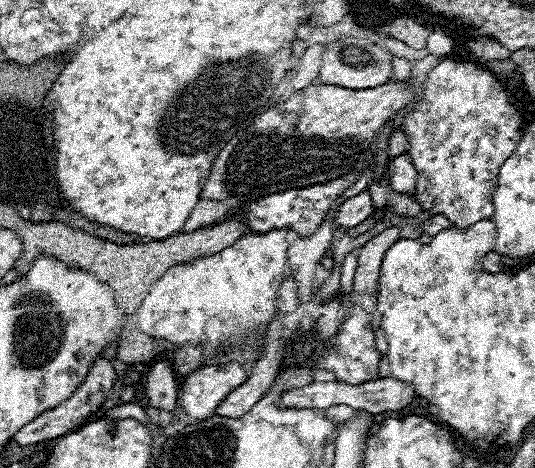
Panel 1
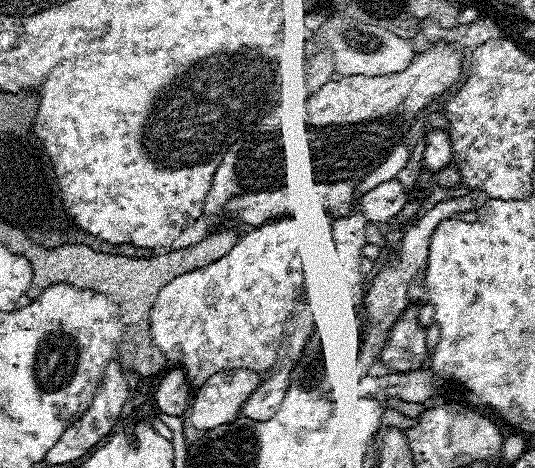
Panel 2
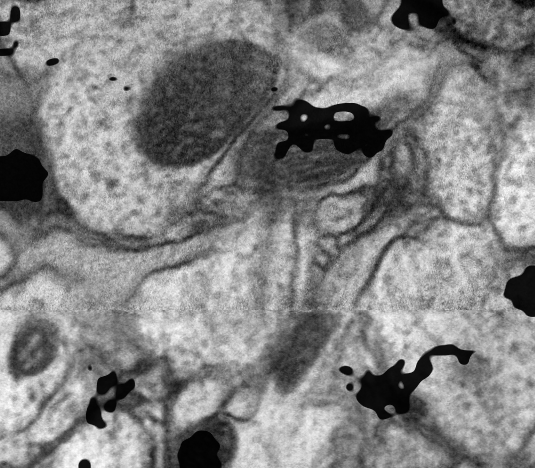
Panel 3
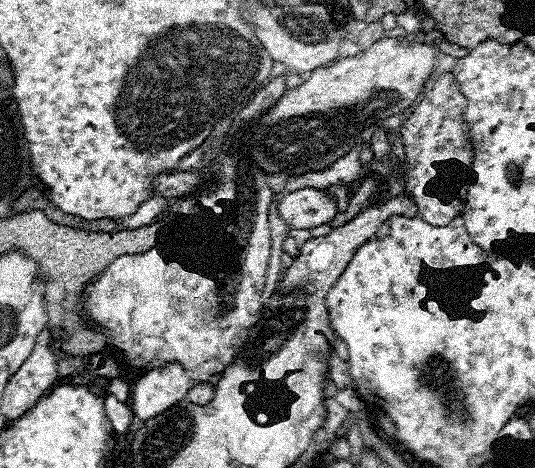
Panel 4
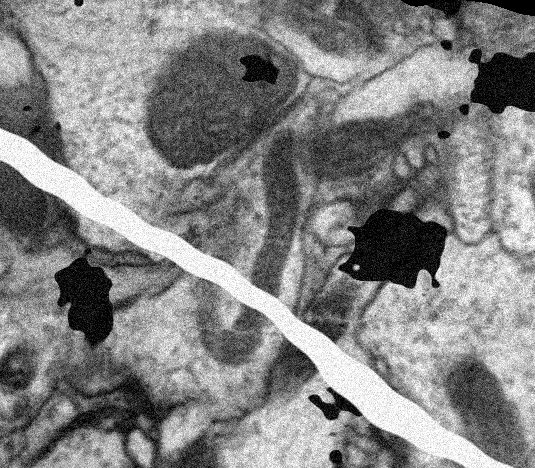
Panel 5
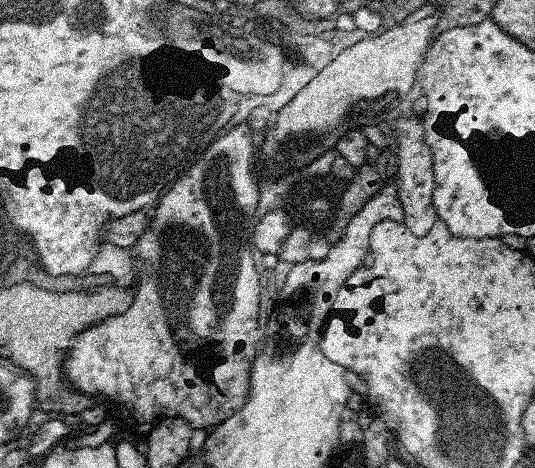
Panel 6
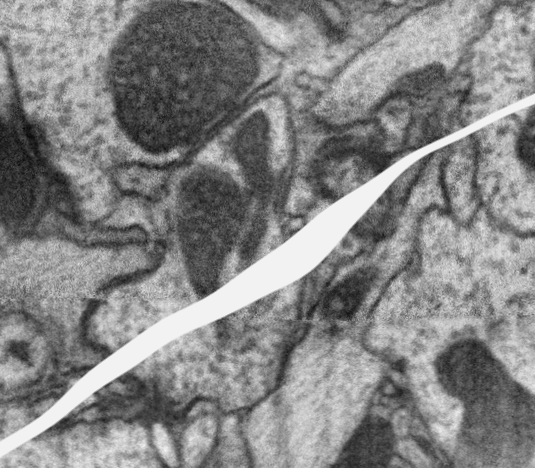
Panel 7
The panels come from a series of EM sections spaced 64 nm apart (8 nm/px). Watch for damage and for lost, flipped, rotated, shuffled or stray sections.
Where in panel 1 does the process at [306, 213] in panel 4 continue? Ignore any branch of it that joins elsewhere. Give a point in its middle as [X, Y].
[359, 208]

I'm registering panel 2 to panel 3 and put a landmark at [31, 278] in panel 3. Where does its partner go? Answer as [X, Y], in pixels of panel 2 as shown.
[47, 297]

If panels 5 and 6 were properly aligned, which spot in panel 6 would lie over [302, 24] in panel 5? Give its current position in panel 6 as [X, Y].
[224, 42]

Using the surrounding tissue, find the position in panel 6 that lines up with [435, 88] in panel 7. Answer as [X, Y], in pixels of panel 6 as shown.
[391, 109]

